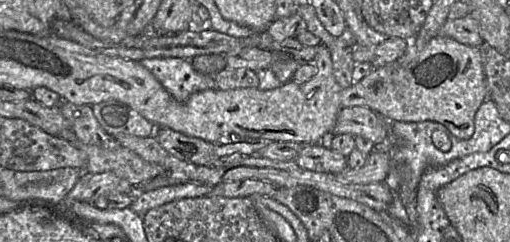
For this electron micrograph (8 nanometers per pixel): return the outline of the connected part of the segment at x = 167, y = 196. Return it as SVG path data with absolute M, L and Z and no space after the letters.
M191 183L160 187L158 189L136 194L129 209L140 216L143 216L151 209L178 199L207 196L213 187L214 186Z

